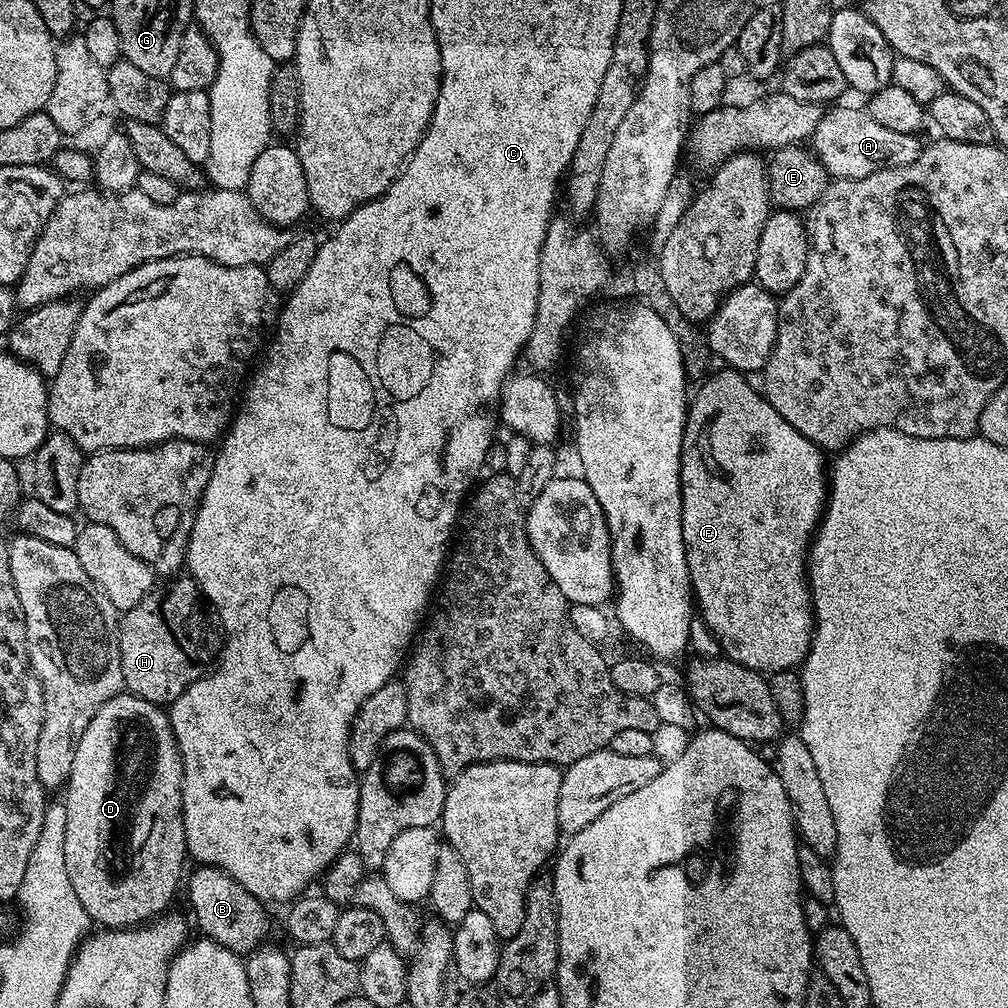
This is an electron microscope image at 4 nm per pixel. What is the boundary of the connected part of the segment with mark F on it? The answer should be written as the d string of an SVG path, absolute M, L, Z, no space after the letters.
M728 366L725 372L713 371L701 383L701 388L695 389L688 406L688 421L684 427L682 442L682 458L680 459L680 493L682 494L682 534L688 559L688 576L692 580L692 594L698 615L712 631L714 638L720 643L721 653L727 659L738 662L747 668L753 668L761 674L771 674L778 671L795 669L803 665L808 647L812 645L812 629L814 613L812 611L812 591L808 588L806 575L806 557L809 547L816 535L821 516L824 515L824 505L828 498L829 481L826 479L825 453L810 438L798 434L774 406L748 385L749 377L743 372L737 372L735 367Z

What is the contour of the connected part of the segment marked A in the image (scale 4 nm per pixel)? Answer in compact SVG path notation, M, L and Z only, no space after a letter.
M840 106L829 107L821 115L818 126L810 137L811 151L816 153L829 177L842 180L866 178L866 174L902 166L918 158L922 141L917 133L898 134L898 130L889 130L888 127L874 122L874 118L870 118L867 111L836 107Z

